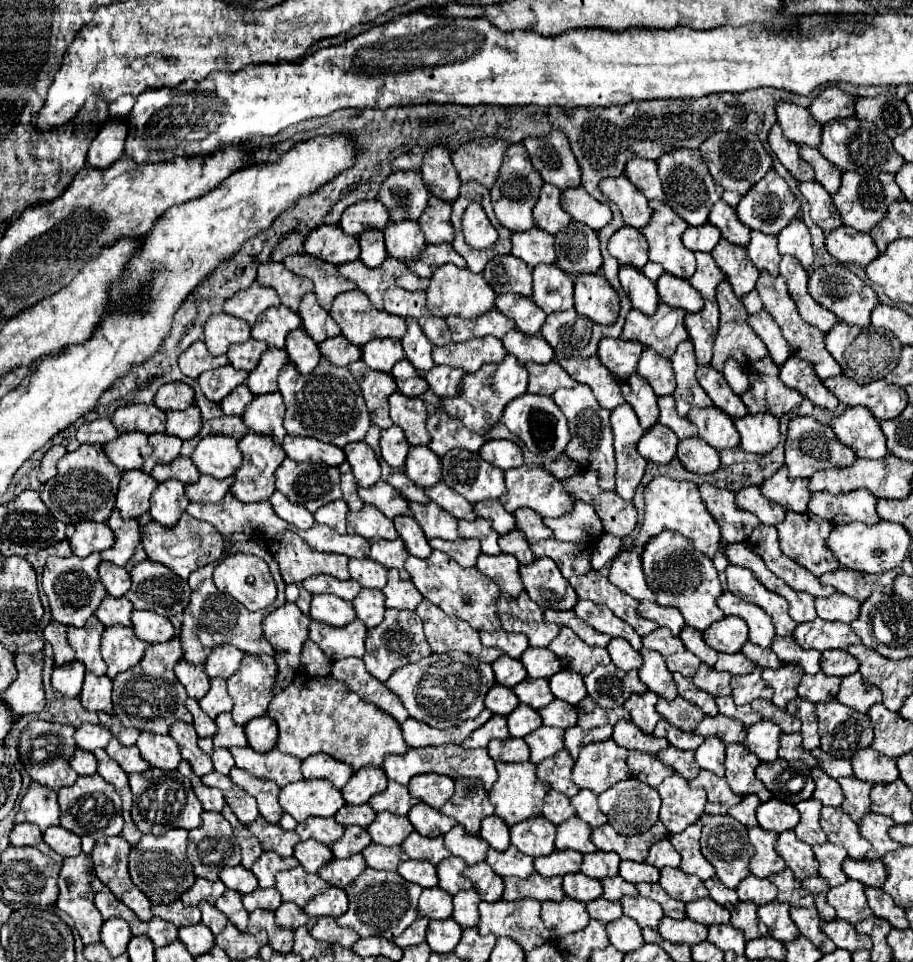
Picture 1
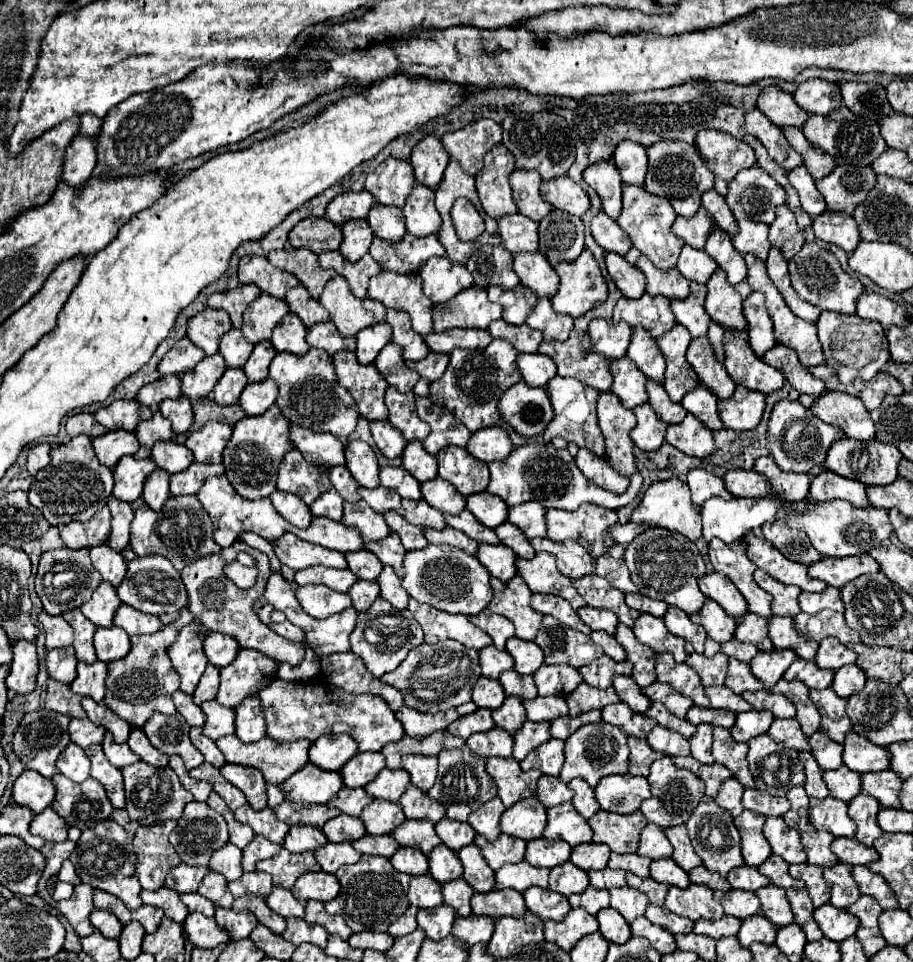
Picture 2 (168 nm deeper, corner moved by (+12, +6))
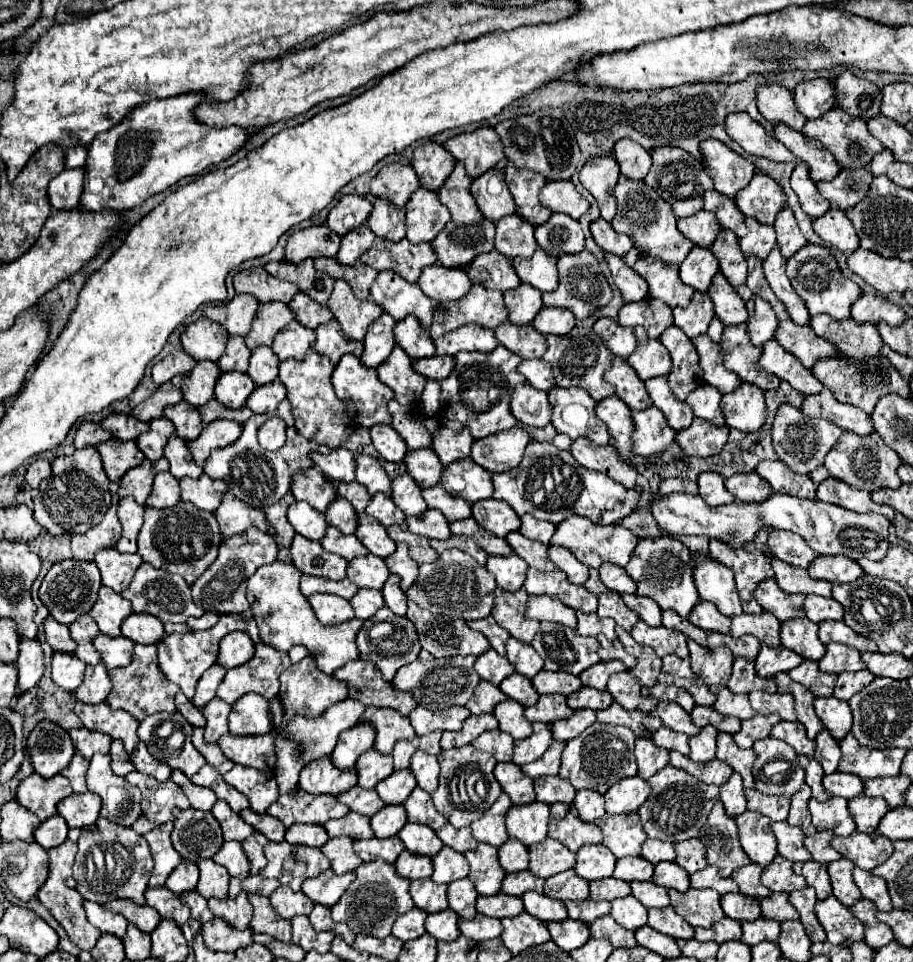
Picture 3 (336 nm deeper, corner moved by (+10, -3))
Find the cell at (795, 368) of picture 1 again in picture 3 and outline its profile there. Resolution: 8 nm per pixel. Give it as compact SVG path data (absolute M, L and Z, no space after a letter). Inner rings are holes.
M770 340L764 346L764 352L760 356L760 366L786 380L794 390L798 390L802 396L810 396L810 394L820 394L822 392L822 384L812 376L812 372L808 368L802 368L802 364L790 354L786 352L780 344L776 344L776 340Z

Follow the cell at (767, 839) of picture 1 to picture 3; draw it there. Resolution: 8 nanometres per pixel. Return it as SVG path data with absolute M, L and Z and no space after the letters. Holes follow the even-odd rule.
M746 810L742 816L738 816L736 824L740 834L740 844L748 854L748 858L762 868L770 866L778 854L776 836L772 834L770 820L766 820L766 816L762 816L760 812Z

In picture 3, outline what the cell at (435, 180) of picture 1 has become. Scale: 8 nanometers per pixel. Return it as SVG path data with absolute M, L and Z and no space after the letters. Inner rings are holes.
M426 142L414 150L412 168L416 170L420 184L432 192L446 182L454 164L456 160L436 142Z

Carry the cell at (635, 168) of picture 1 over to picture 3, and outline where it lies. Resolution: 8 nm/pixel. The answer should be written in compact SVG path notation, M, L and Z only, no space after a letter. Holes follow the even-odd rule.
M626 138L618 140L618 144L614 146L614 158L620 166L622 176L630 180L644 180L652 166L650 152L644 150L640 144Z

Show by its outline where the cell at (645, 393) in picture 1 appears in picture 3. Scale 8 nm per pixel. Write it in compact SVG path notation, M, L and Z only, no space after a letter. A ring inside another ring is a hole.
M614 358L612 368L606 372L606 380L616 386L616 396L622 402L626 402L632 410L644 410L644 408L652 406L652 400L646 392L644 382L626 364L624 358Z

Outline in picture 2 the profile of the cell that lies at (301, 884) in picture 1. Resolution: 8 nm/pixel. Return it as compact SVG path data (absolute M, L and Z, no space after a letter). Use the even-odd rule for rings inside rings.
M280 849L272 859L264 859L256 867L258 871L270 873L274 885L280 887L294 887L294 881L310 871L320 871L320 865L316 863L314 851L304 851L304 853L290 853L288 849Z

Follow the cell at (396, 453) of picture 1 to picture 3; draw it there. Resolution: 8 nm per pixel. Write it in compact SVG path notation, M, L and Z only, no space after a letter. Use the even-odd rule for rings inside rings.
M378 424L374 428L370 428L370 436L372 436L372 444L378 450L378 454L388 460L388 462L402 462L408 448L406 442L398 436L398 432L394 432L394 428L386 426L386 424Z

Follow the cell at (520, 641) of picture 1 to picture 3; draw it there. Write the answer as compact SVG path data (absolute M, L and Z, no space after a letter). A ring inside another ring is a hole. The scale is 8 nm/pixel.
M492 616L482 618L482 620L468 622L468 626L470 626L472 630L476 630L476 632L482 632L482 634L488 638L488 642L492 644L492 648L494 648L498 654L506 654L504 644L506 644L506 640L510 638L510 632L506 632L504 628L500 628L500 626L494 622Z

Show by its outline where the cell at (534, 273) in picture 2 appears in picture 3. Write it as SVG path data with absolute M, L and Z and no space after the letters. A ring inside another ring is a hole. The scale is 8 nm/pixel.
M540 248L532 258L516 258L512 266L524 284L530 284L540 292L554 292L558 288L556 258L548 256Z

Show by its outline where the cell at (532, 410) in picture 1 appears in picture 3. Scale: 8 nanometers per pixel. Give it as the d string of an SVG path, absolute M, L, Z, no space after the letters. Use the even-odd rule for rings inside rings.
M528 382L514 390L510 410L518 422L534 428L544 428L552 418L552 408L546 392L532 388Z

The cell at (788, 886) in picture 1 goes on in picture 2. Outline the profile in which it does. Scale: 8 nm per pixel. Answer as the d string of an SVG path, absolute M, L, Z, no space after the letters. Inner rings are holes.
M770 855L770 857L766 859L766 863L760 865L758 869L760 869L762 875L766 875L766 877L770 879L770 883L774 883L774 885L778 885L778 887L784 887L784 889L790 889L790 887L802 889L802 887L804 887L804 883L802 883L800 879L790 877L790 873L788 873L788 863L784 863L784 859L780 859L778 855Z

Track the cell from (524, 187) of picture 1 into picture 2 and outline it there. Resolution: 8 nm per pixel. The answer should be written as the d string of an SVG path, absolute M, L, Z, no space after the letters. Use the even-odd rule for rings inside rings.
M496 145L484 157L484 169L476 175L476 189L484 211L500 219L504 215L516 213L516 203L512 199L512 189L508 183L508 175L514 167L514 155L504 147Z

